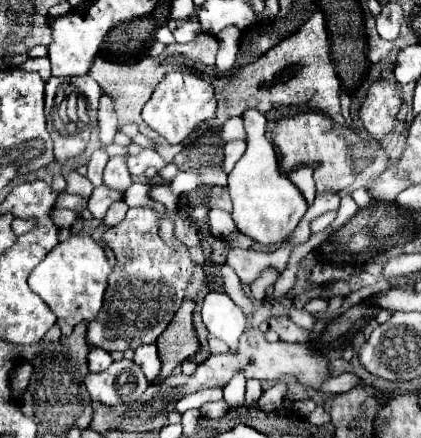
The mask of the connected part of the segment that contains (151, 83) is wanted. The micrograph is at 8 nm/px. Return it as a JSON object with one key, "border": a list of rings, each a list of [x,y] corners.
{"border":[[[145,55],[140,60],[137,60],[137,62],[133,62],[133,64],[117,64],[117,62],[111,62],[111,60],[105,60],[105,58],[99,56],[99,58],[95,58],[93,68],[91,68],[91,72],[89,72],[89,76],[93,76],[93,78],[97,80],[97,84],[101,86],[101,90],[107,92],[107,94],[113,98],[113,102],[115,102],[115,114],[117,114],[117,118],[119,118],[119,124],[123,126],[123,124],[135,122],[135,124],[139,126],[139,132],[141,132],[141,134],[145,134],[147,138],[151,138],[151,140],[155,140],[155,142],[159,144],[159,150],[157,150],[157,152],[159,152],[163,158],[167,158],[167,160],[171,160],[171,158],[181,150],[181,144],[179,144],[179,146],[165,144],[163,138],[159,138],[151,128],[147,128],[145,122],[143,122],[143,118],[141,118],[141,108],[143,108],[143,104],[151,98],[155,86],[161,82],[165,74],[175,71],[179,67],[180,66],[170,63],[168,60],[154,58],[149,55]]]}

